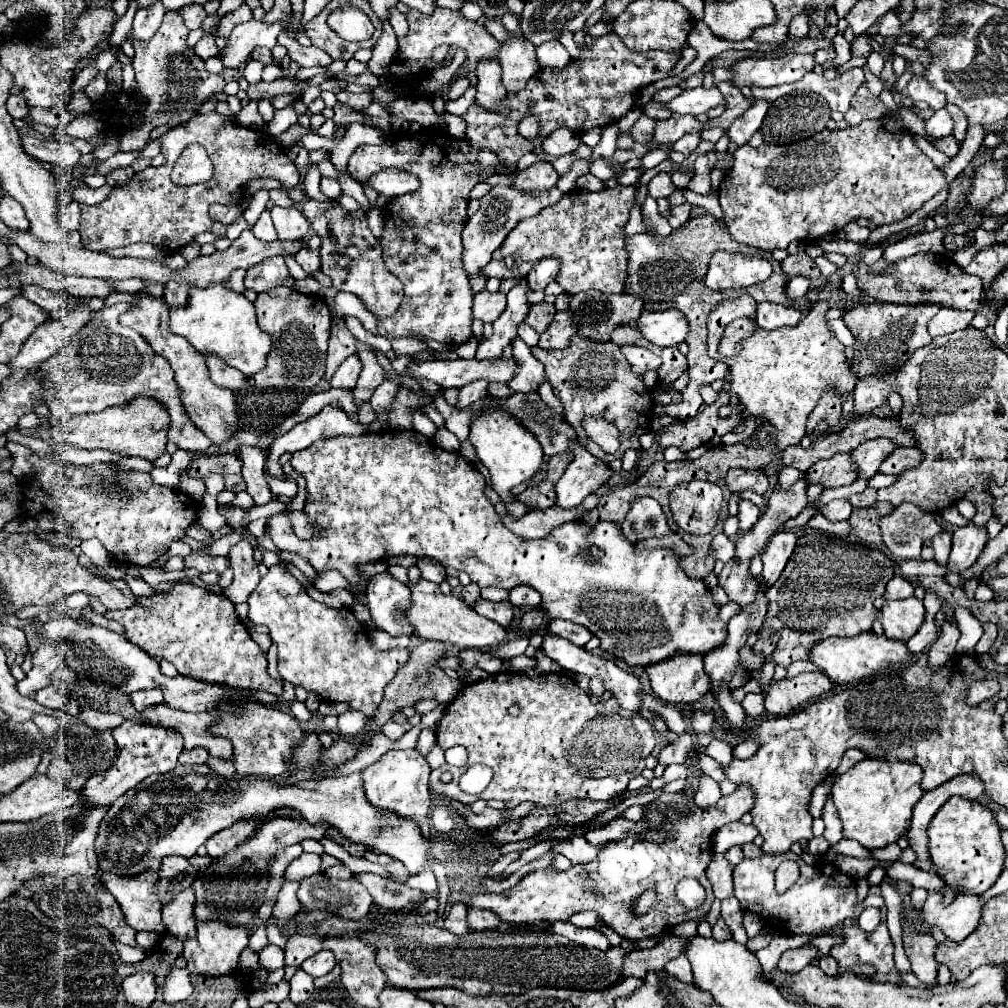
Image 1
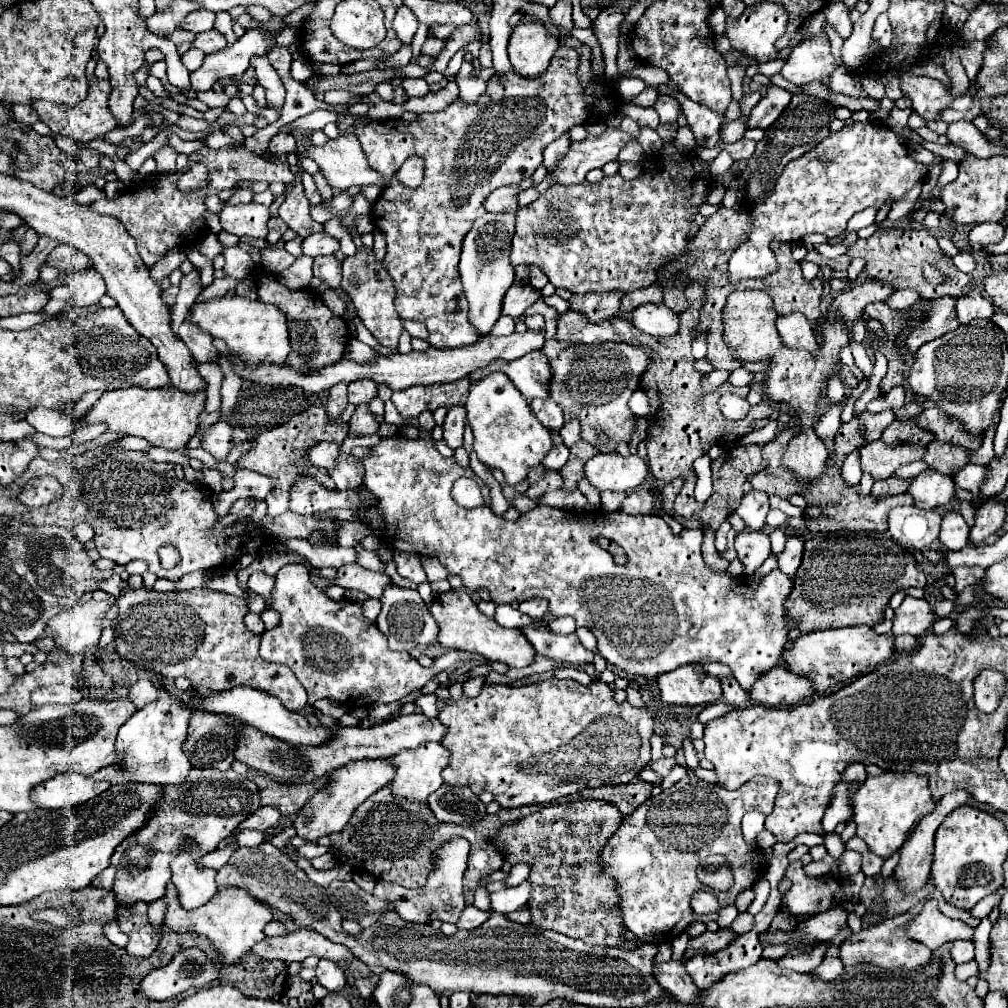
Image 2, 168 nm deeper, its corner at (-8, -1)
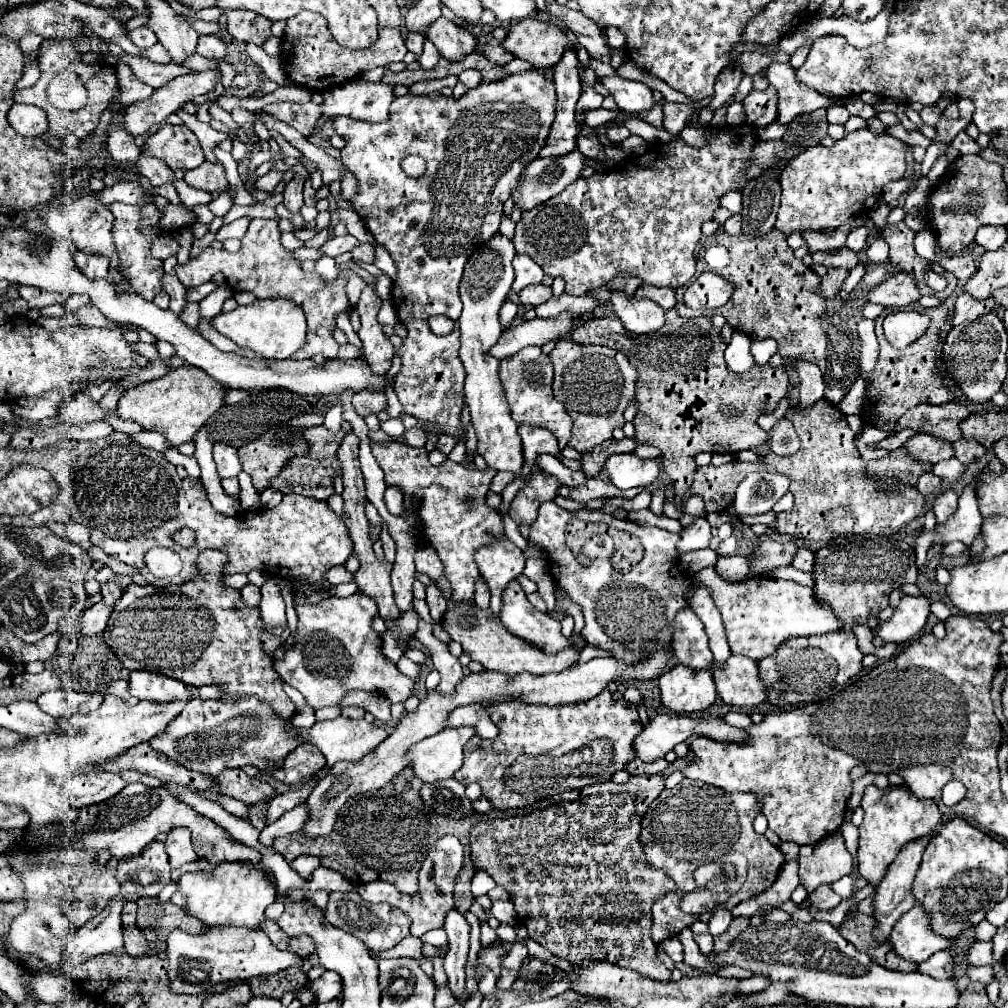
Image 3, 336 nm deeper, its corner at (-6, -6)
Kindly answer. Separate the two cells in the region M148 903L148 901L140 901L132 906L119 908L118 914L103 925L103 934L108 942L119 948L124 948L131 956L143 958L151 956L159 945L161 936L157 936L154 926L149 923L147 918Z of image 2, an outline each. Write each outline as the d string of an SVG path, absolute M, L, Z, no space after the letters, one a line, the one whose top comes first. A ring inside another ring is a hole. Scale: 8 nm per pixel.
M140 901L118 910L120 927L129 936L129 943L124 949L131 956L143 958L151 956L161 940L161 936L157 936L154 926L147 918L148 903Z
M116 914L110 919L110 922L104 923L103 934L111 944L119 948L126 948L129 943L129 936L127 936L127 933L120 927L118 917L119 914Z

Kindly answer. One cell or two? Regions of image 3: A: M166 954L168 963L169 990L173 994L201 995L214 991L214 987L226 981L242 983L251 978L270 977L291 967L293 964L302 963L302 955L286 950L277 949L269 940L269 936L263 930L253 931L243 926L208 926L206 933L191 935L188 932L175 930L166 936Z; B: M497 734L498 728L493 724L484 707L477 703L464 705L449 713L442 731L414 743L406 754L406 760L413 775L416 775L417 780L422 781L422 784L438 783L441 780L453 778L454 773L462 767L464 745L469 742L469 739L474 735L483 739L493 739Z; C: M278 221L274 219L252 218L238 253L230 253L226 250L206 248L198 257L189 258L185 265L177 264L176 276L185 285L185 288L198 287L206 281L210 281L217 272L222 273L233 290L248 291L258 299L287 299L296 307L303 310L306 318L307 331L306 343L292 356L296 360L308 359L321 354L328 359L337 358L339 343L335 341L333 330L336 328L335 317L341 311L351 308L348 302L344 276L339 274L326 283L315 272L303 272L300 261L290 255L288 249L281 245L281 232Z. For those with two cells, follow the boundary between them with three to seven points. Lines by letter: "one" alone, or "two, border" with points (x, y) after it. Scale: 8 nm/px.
A: one
B: two, border (444, 728), (456, 728), (466, 725), (473, 730), (474, 734)
C: one

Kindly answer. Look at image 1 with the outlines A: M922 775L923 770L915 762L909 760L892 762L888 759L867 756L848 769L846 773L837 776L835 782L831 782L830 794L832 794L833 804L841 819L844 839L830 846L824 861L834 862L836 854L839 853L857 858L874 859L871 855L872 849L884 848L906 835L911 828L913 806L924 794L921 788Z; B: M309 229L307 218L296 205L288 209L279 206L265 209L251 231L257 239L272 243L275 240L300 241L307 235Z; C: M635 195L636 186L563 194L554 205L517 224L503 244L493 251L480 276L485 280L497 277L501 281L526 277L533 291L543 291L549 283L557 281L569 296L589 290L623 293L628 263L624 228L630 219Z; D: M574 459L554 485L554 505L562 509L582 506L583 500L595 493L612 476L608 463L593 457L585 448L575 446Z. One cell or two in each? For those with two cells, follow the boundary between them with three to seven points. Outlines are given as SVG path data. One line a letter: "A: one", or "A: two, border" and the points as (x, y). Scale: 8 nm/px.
A: two, border (844, 839), (856, 840), (870, 850)
B: two, border (270, 209), (269, 216), (278, 239)
C: two, border (526, 276), (541, 258), (551, 256), (560, 262), (556, 280)
D: one

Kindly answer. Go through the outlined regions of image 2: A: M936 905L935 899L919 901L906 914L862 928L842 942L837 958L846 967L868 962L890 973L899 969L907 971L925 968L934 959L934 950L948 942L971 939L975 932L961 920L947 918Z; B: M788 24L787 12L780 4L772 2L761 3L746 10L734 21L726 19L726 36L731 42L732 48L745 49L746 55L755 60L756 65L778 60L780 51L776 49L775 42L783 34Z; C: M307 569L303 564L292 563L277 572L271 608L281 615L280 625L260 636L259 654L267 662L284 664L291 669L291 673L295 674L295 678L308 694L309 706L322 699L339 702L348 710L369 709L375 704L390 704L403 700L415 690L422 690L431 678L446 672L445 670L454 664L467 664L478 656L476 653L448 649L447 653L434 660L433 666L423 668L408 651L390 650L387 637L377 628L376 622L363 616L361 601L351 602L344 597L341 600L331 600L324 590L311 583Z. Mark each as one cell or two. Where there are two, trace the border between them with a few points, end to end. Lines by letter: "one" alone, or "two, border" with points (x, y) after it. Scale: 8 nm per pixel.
A: two, border (924, 901), (921, 909), (905, 928), (906, 934), (912, 940), (919, 941), (932, 951)
B: one
C: one

